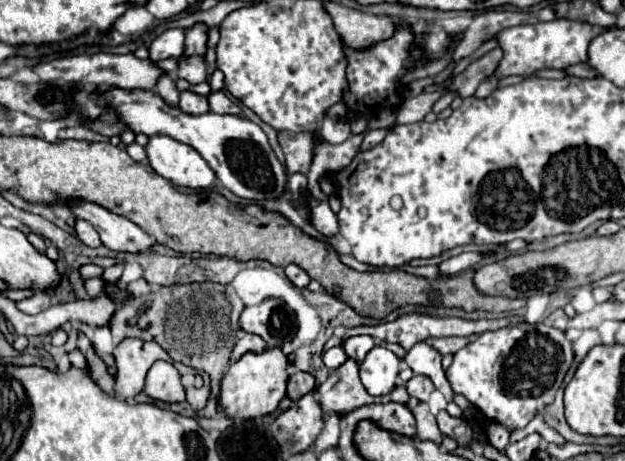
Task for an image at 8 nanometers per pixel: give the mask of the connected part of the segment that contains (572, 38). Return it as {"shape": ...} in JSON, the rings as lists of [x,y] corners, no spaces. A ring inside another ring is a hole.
{"shape":[[[556,19],[550,23],[534,23],[534,25],[516,25],[506,27],[494,39],[502,49],[502,59],[494,71],[496,79],[504,79],[510,75],[534,77],[540,69],[568,69],[578,63],[588,63],[588,45],[594,37],[602,35],[606,29],[600,25],[572,21],[572,19]]]}

